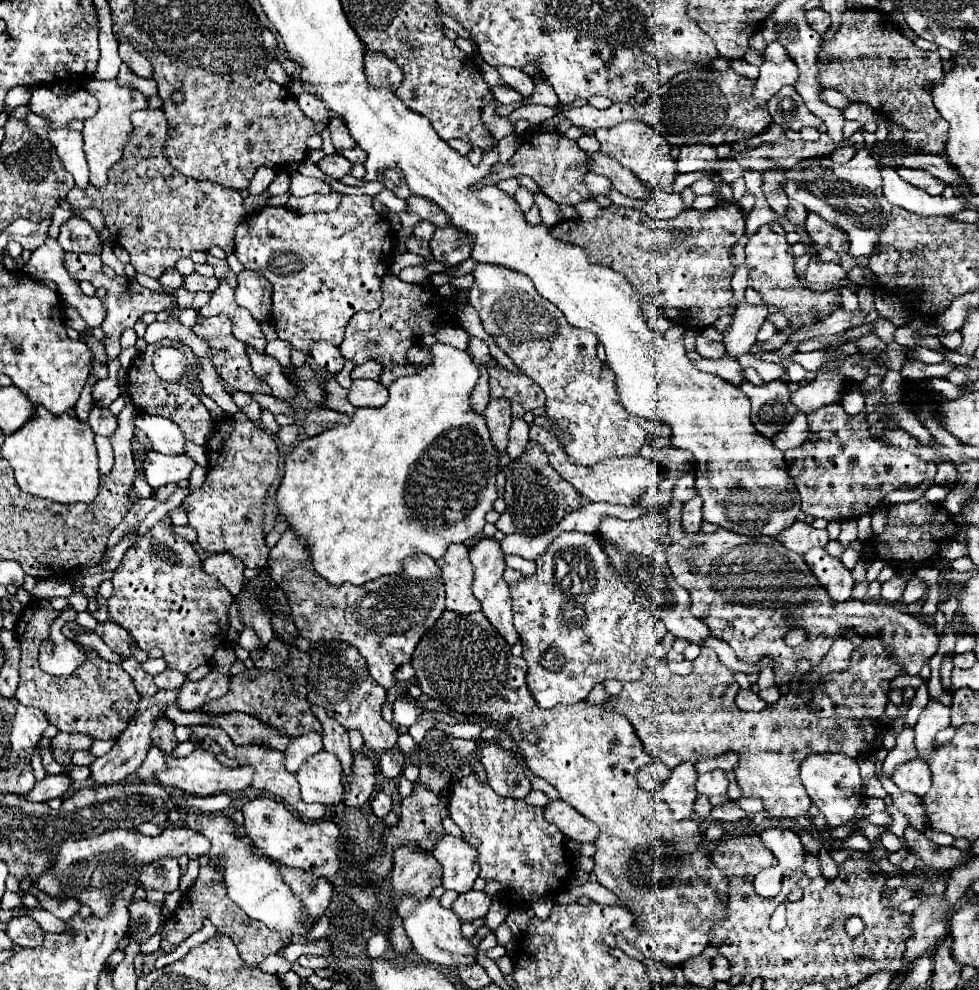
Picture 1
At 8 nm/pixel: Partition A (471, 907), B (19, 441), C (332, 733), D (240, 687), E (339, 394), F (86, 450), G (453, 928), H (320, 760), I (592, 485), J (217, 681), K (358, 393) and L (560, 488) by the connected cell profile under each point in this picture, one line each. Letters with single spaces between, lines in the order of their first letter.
A
B F
C
D
E
G
H
I
J
K
L

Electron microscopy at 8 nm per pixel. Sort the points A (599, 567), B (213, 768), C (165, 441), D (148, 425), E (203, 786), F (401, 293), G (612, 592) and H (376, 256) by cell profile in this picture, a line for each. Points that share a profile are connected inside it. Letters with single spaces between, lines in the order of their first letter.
A G
B E
C D
F
H

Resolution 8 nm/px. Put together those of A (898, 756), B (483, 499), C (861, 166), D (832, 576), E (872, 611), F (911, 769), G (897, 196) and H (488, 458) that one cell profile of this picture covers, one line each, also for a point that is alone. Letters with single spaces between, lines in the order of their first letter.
A
B H
C
D
E
F
G

